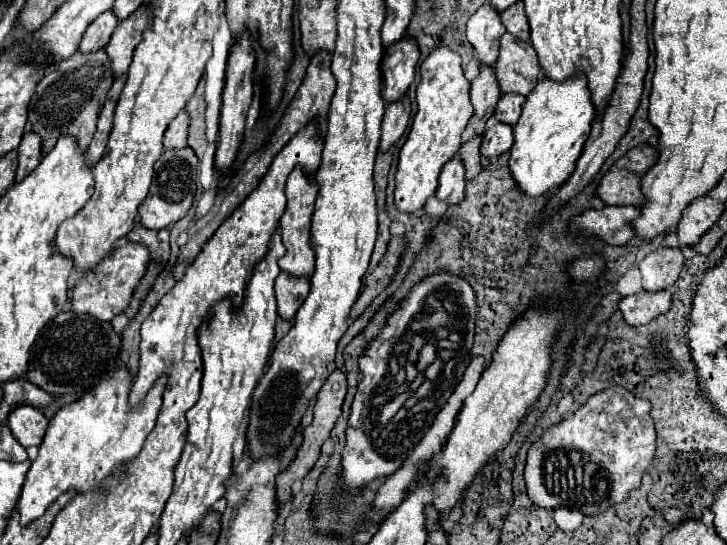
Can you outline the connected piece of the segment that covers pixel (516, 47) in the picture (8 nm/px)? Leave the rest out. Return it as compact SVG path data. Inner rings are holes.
M510 32L500 38L500 56L494 68L502 92L528 96L542 78L532 44L514 38Z

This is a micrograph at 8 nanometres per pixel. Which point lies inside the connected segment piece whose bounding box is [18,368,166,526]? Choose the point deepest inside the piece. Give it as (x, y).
(86, 441)

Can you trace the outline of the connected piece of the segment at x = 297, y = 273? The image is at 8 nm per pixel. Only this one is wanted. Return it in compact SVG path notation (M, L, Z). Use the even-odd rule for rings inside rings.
M296 168L288 182L286 182L286 196L288 196L288 206L286 212L280 218L280 232L282 232L282 242L286 246L286 256L280 258L278 266L282 272L294 276L294 278L308 278L314 272L314 250L310 248L310 220L314 212L314 200L318 194L318 184L308 180L300 168Z

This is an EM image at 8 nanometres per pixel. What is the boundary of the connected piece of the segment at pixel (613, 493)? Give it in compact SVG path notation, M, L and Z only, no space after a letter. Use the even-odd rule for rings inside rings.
M620 386L590 396L582 408L578 408L570 418L564 418L554 428L546 430L542 438L528 450L524 478L530 500L542 508L570 508L586 516L602 514L602 510L608 510L610 506L626 502L630 492L640 486L642 474L654 460L656 428L650 408L650 402L636 398Z

